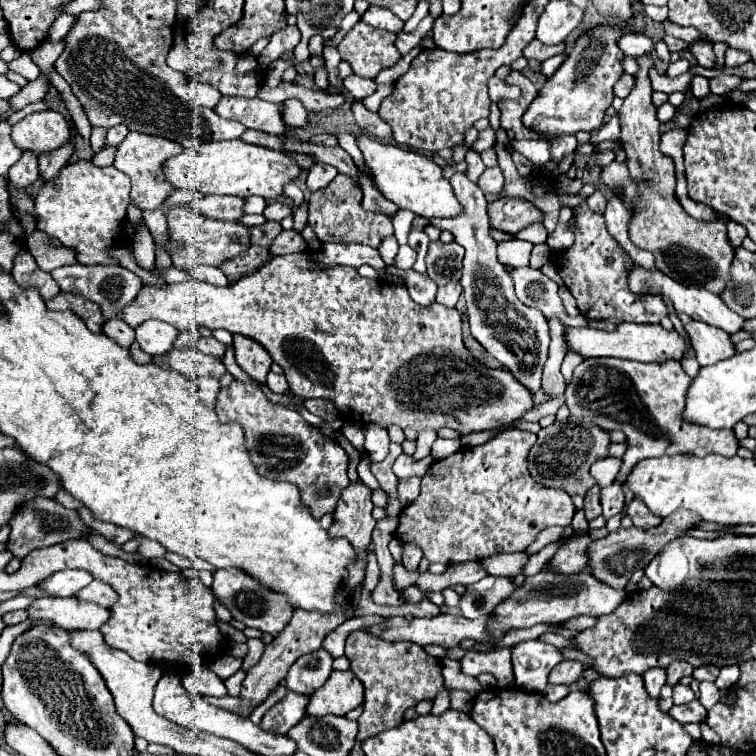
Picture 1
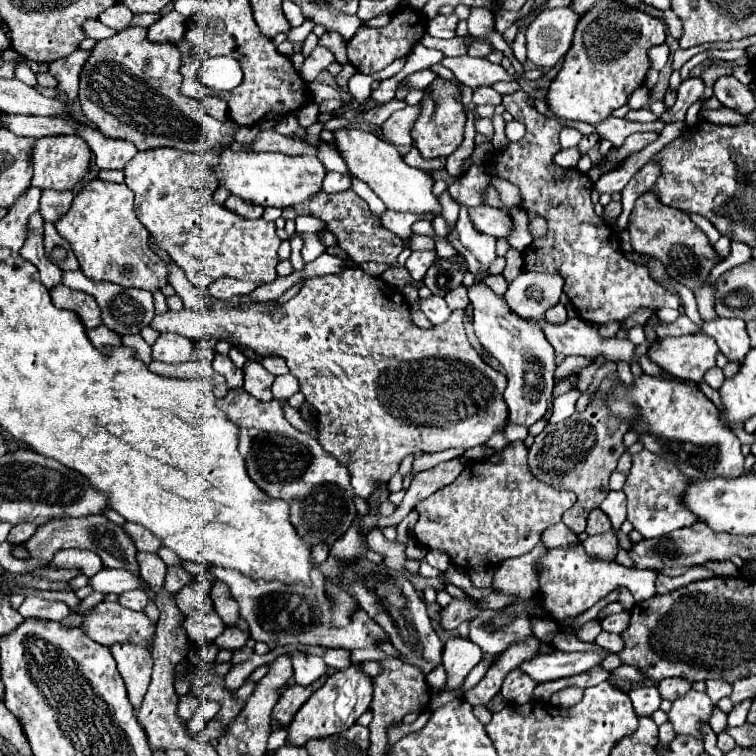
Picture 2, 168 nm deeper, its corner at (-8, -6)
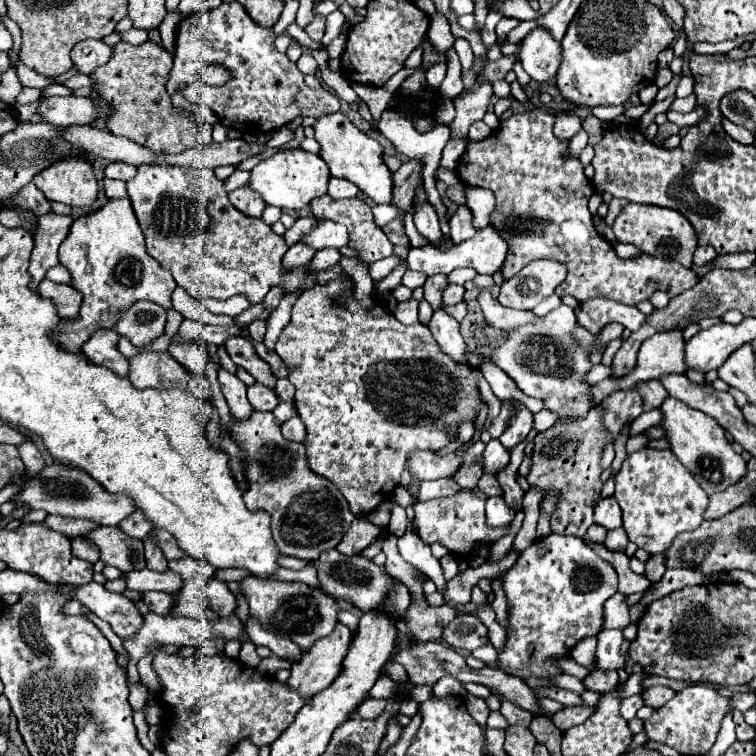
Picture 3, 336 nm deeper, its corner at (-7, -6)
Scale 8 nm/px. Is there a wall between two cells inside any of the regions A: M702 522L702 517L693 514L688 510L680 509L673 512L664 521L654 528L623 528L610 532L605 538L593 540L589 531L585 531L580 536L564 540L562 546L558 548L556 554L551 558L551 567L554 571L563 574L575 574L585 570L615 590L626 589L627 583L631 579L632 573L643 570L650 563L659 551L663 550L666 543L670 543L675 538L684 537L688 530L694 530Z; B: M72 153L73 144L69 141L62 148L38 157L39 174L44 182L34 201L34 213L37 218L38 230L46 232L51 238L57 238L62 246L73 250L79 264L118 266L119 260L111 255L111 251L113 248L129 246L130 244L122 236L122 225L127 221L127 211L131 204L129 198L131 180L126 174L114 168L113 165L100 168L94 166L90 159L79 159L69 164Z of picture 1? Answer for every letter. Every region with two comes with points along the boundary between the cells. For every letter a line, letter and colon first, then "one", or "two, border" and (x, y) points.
A: two, border (593, 540), (587, 547), (587, 569)
B: two, border (68, 164), (55, 178), (44, 183)

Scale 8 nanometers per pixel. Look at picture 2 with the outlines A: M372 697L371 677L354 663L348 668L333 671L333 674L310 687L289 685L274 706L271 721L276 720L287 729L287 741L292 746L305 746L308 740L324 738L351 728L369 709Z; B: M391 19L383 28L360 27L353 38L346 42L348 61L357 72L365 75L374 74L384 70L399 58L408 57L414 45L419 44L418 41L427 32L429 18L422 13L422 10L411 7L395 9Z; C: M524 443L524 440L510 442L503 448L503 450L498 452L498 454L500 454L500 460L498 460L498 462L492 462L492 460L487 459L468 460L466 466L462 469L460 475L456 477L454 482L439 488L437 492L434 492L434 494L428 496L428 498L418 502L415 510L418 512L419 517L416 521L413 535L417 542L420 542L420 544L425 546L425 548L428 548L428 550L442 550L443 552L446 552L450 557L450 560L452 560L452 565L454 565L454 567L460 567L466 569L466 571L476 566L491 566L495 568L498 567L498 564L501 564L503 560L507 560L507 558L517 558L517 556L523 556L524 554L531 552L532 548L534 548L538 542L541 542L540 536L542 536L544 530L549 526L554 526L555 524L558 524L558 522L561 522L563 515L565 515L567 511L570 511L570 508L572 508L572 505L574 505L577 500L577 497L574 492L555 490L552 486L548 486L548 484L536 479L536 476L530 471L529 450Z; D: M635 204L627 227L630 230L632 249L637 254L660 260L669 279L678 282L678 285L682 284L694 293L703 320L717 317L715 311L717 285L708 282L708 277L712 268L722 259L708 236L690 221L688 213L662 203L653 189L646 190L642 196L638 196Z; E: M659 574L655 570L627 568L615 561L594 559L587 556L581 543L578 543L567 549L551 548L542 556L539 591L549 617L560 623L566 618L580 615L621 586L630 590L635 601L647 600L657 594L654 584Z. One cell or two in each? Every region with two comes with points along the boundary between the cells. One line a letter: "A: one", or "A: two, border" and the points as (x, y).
A: two, border (324, 679), (322, 684), (314, 690), (314, 693), (299, 708), (292, 721), (284, 728)
B: one
C: one
D: one
E: one

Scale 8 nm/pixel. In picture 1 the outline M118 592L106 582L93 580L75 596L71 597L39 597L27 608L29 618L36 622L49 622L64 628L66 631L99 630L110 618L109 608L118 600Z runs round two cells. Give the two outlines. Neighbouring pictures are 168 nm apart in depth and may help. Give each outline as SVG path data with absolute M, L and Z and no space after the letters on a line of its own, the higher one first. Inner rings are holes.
M95 579L88 586L83 587L75 597L78 601L98 603L103 608L110 608L119 598L118 592L113 590L112 586Z
M39 597L27 608L29 618L49 622L66 631L99 630L110 618L109 608L71 597Z

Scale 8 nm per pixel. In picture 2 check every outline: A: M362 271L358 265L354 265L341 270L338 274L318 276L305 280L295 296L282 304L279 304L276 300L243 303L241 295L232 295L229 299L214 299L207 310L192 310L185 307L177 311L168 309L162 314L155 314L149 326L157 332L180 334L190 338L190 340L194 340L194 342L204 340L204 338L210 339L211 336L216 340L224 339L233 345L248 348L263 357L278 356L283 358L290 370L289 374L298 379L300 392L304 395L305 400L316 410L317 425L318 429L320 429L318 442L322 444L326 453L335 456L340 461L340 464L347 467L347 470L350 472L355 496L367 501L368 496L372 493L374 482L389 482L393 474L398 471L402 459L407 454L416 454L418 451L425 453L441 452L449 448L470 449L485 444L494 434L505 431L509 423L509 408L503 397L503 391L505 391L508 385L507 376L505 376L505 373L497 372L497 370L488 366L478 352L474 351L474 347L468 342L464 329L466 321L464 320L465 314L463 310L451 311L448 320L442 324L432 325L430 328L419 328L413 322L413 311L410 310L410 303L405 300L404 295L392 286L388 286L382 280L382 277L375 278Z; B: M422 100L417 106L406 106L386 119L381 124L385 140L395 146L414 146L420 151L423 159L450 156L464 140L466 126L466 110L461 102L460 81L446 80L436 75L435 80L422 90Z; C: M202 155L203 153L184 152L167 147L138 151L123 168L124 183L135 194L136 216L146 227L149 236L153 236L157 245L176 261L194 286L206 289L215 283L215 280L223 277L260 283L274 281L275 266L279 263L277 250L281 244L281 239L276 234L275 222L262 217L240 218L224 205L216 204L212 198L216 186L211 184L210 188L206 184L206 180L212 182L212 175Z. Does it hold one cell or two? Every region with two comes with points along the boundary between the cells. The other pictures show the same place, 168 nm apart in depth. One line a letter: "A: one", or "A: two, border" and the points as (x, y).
A: one
B: two, border (417, 104), (417, 116), (409, 132), (413, 143)
C: one

